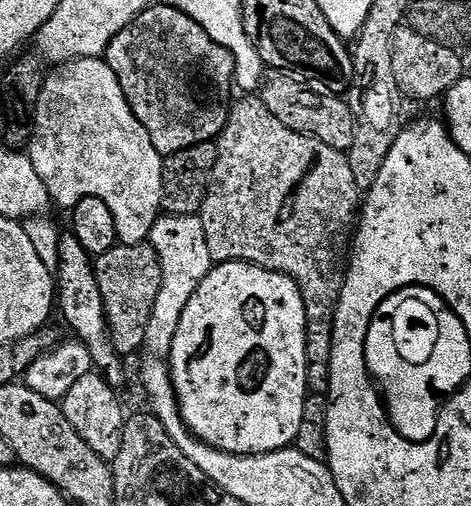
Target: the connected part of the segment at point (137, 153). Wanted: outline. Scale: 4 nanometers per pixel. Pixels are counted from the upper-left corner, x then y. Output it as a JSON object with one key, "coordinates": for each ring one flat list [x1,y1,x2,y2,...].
{"coordinates":[[75,57,72,61,63,61,55,66,45,76,42,95,38,95,34,135,26,152,34,163,34,171,38,171,42,183,46,183,49,194,76,193,102,199,102,203,114,211,114,227,119,244,142,245,151,238,152,228,162,215,164,204,164,157,154,147,146,127,138,123,122,91,122,83,118,83,118,75,114,75,107,60]]}

